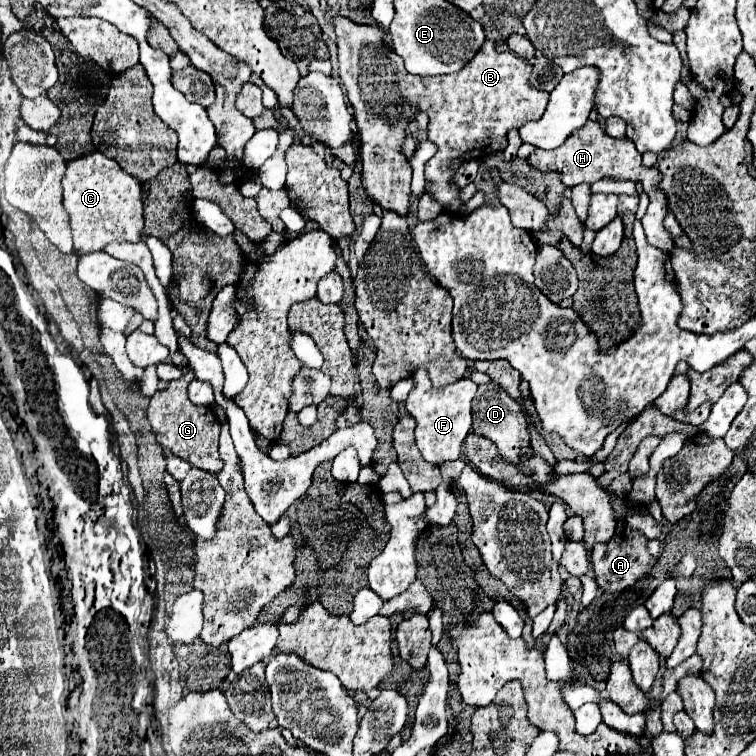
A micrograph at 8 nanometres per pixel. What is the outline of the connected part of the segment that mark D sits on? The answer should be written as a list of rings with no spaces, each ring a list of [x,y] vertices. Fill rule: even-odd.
[[[499,384],[479,386],[477,396],[473,398],[473,432],[477,436],[485,436],[495,442],[501,456],[513,466],[521,466],[521,456],[531,454],[531,432],[529,432],[529,416],[525,414],[519,400],[511,398]]]

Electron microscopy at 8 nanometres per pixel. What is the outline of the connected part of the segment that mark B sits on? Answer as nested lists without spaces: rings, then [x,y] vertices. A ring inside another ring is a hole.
[[[337,16],[335,18],[335,34],[337,34],[337,46],[339,46],[339,76],[345,84],[349,102],[355,112],[355,122],[361,132],[361,162],[363,162],[363,186],[369,198],[373,198],[381,208],[393,208],[395,212],[407,214],[409,210],[409,184],[407,184],[407,158],[401,152],[401,146],[405,142],[407,128],[411,120],[415,120],[415,114],[421,110],[429,116],[429,140],[437,144],[435,156],[425,164],[425,190],[447,210],[461,212],[465,202],[459,198],[461,188],[453,182],[453,176],[457,174],[457,168],[467,160],[483,160],[489,154],[503,152],[507,148],[507,134],[513,128],[519,128],[525,124],[525,120],[537,120],[543,116],[549,92],[543,92],[535,86],[531,86],[531,72],[533,66],[521,58],[515,56],[511,50],[497,52],[493,46],[493,32],[489,30],[489,44],[459,72],[455,74],[443,74],[443,76],[417,76],[409,74],[403,66],[401,56],[397,56],[387,44],[385,44],[385,30],[381,26],[369,26],[369,24],[357,24],[351,18]]]

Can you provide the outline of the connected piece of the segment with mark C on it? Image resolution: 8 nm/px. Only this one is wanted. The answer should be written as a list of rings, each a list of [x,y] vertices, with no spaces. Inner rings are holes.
[[[99,150],[67,162],[67,172],[63,176],[63,206],[69,214],[73,252],[77,256],[99,252],[113,240],[139,242],[145,236],[143,184]]]

